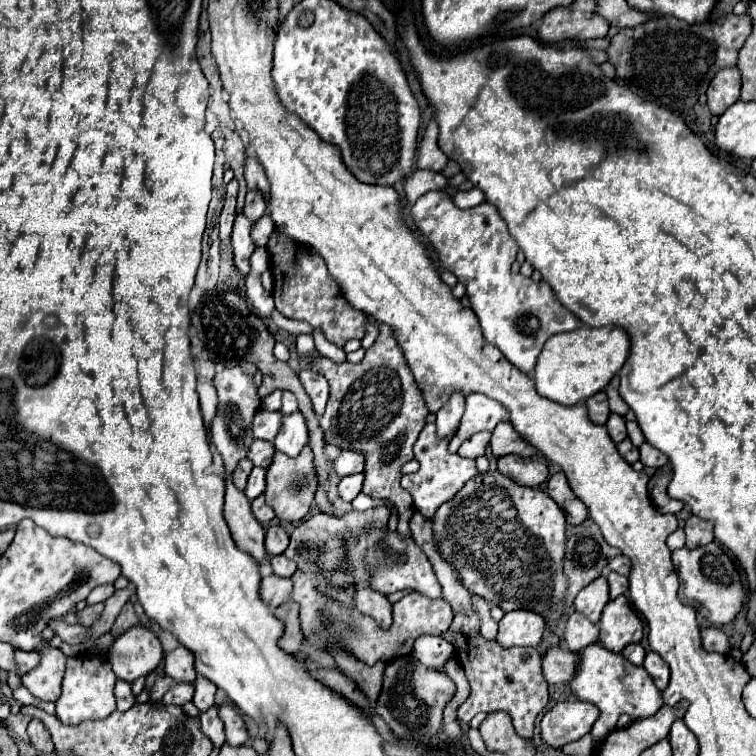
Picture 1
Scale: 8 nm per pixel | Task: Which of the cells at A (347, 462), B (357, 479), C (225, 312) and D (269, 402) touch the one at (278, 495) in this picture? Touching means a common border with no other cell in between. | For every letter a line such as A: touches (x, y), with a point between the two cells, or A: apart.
A: apart
B: apart
C: touches (313, 459)
D: apart

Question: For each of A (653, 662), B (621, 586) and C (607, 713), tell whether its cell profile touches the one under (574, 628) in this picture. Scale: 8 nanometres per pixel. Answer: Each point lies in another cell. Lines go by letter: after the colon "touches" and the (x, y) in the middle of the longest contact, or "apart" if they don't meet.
A: apart
B: apart
C: touches (587, 646)

